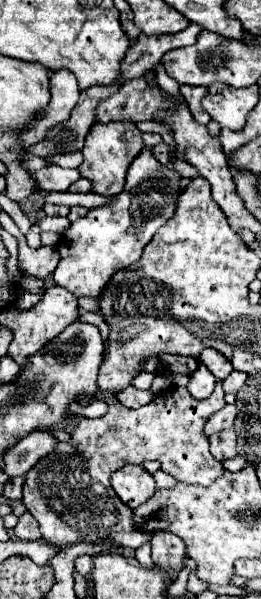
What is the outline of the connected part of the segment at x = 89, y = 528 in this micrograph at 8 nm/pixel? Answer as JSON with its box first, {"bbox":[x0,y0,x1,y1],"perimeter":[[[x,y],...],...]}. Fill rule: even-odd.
{"bbox":[23,380,225,548],"perimeter":[[[221,380],[207,400],[193,400],[187,388],[171,386],[159,392],[153,402],[129,410],[113,394],[103,402],[109,406],[107,414],[95,420],[83,418],[71,430],[67,444],[57,444],[53,452],[43,456],[27,474],[23,482],[23,504],[39,522],[41,536],[47,544],[67,548],[77,542],[107,540],[113,532],[135,530],[133,512],[117,494],[111,494],[109,478],[125,464],[141,464],[145,460],[161,462],[161,470],[173,478],[189,484],[209,486],[221,476],[223,466],[211,456],[209,440],[203,432],[205,420],[225,404]]]}

